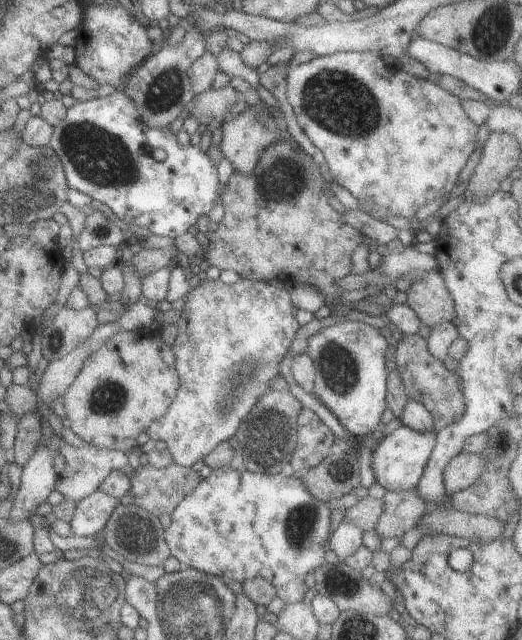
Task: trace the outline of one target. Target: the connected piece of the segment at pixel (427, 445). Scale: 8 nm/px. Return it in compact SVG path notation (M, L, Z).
M403 424L387 434L370 455L374 481L387 490L413 490L434 446L434 431L418 432Z

